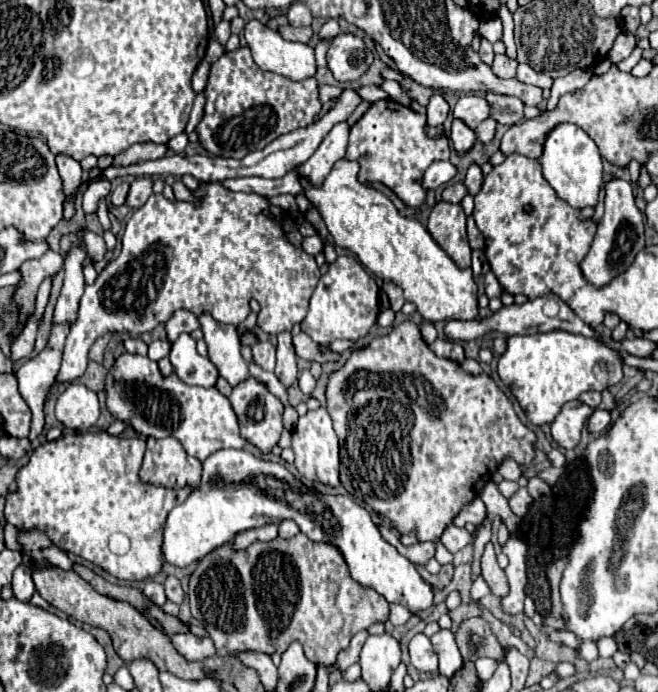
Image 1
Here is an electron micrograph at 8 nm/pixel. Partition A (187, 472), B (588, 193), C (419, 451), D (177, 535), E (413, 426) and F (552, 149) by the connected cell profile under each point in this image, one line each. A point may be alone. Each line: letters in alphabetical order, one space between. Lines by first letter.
A
B F
C E
D

